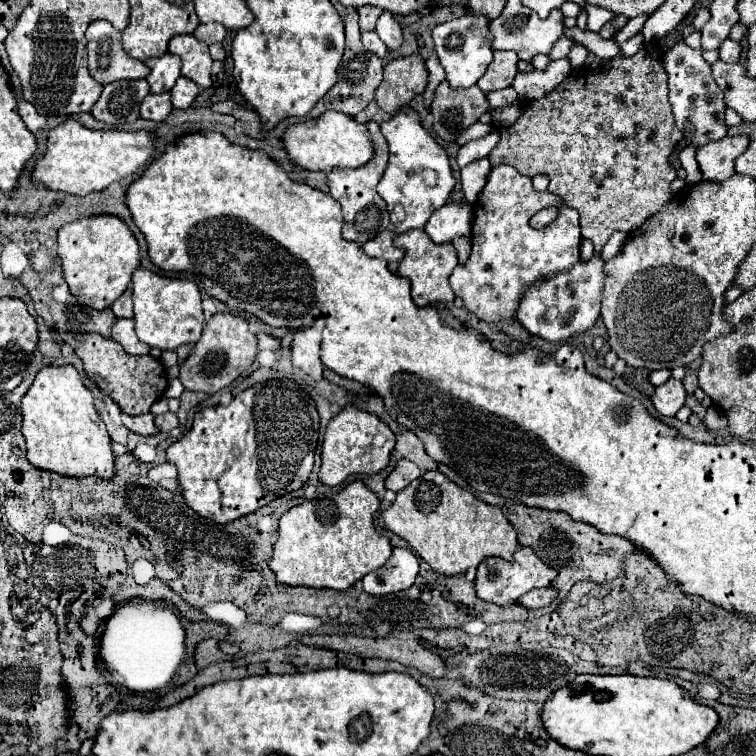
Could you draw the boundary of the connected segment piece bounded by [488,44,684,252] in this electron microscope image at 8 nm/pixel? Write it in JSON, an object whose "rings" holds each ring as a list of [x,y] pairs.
{"rings":[[[642,44],[634,56],[614,56],[608,68],[610,70],[574,70],[550,94],[528,100],[526,106],[522,104],[518,120],[498,128],[500,142],[488,156],[492,166],[510,164],[530,178],[546,174],[550,178],[550,190],[580,212],[582,236],[592,240],[594,252],[604,248],[612,232],[632,232],[636,224],[672,200],[670,184],[676,178],[676,170],[670,164],[670,154],[684,138],[684,132],[676,126],[672,116],[666,70],[660,54],[650,54],[648,44]]]}

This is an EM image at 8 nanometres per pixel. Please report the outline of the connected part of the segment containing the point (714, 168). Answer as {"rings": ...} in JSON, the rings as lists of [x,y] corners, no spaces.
{"rings":[[[724,136],[698,148],[696,160],[704,180],[724,182],[734,174],[734,160],[748,148],[748,136]]]}

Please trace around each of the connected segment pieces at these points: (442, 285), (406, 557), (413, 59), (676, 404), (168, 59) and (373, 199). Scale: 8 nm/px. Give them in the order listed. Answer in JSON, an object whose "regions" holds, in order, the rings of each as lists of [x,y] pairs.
{"regions":[[[[408,230],[394,238],[394,244],[406,250],[404,260],[398,266],[398,274],[408,278],[412,284],[412,300],[416,306],[426,306],[432,302],[454,302],[454,292],[450,288],[450,274],[458,266],[456,250],[452,244],[434,244],[424,230]]],[[[394,548],[390,560],[382,568],[362,578],[362,588],[366,594],[372,596],[408,590],[414,584],[418,570],[420,570],[420,562],[410,550]]],[[[420,54],[396,58],[384,68],[384,80],[376,90],[376,102],[384,112],[396,114],[428,84],[428,70]]],[[[670,378],[666,384],[658,386],[654,396],[652,396],[652,404],[658,410],[658,414],[662,416],[676,416],[676,412],[684,406],[686,400],[686,390],[682,386],[680,380]]],[[[166,54],[160,58],[148,58],[148,60],[144,60],[144,64],[150,68],[150,74],[146,80],[150,84],[152,94],[168,92],[180,76],[180,58],[178,56]]],[[[368,122],[366,124],[370,134],[372,134],[372,142],[374,142],[374,158],[360,166],[360,168],[334,168],[332,172],[328,172],[328,188],[330,188],[330,196],[342,206],[342,214],[344,214],[344,226],[342,226],[342,238],[348,242],[356,242],[356,244],[364,244],[370,238],[378,236],[380,232],[384,232],[390,224],[388,218],[388,210],[384,200],[380,198],[380,194],[376,192],[376,186],[386,170],[388,164],[388,148],[386,148],[386,140],[382,136],[380,125],[376,122]]]]}

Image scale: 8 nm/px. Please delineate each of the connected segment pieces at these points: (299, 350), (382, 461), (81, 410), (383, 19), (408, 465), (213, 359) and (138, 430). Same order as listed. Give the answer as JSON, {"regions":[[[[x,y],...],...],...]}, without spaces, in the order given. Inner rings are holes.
{"regions":[[[[316,328],[294,330],[292,362],[296,368],[302,368],[314,380],[322,380],[322,370],[324,370],[324,364],[320,360],[320,342],[322,336]]],[[[346,404],[338,416],[328,422],[322,446],[322,466],[320,480],[326,486],[340,486],[350,474],[376,474],[390,462],[390,452],[394,450],[392,430],[370,412],[362,412],[352,404]],[[376,436],[384,436],[382,444],[376,444]]],[[[46,366],[36,374],[34,384],[22,398],[22,434],[26,438],[26,456],[32,466],[40,466],[40,470],[56,472],[62,476],[84,478],[98,476],[110,480],[114,476],[114,454],[112,440],[106,432],[106,426],[94,406],[92,392],[84,386],[78,370],[74,366]]],[[[382,12],[382,16],[380,16],[380,20],[376,22],[376,32],[378,32],[378,36],[380,36],[380,40],[388,46],[388,48],[400,48],[400,44],[402,44],[402,28],[400,28],[400,24],[394,20],[394,14],[390,14],[390,12]]],[[[398,460],[396,468],[392,470],[392,474],[386,478],[386,488],[394,490],[394,492],[400,492],[402,488],[406,488],[412,480],[416,480],[418,476],[422,474],[422,470],[410,462],[410,460]]],[[[216,312],[204,326],[200,340],[196,342],[192,354],[180,366],[180,382],[186,390],[198,390],[206,394],[216,394],[218,390],[230,386],[256,356],[256,334],[250,332],[248,320],[234,316],[230,312]]],[[[148,412],[148,414],[140,414],[140,416],[128,416],[128,414],[122,414],[122,422],[128,430],[132,430],[134,434],[142,434],[142,436],[150,436],[150,434],[156,434],[158,428],[154,424],[154,414]]]]}

